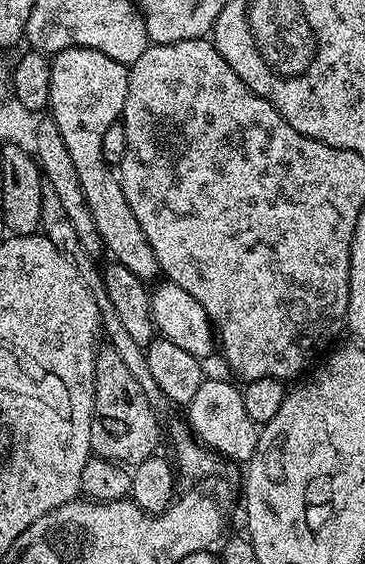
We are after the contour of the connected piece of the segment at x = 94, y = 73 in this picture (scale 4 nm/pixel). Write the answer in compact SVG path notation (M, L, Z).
M72 46L70 49L59 50L52 54L51 64L51 95L49 96L48 112L63 135L63 143L67 143L67 151L71 155L71 163L75 163L75 172L79 174L79 183L83 187L83 195L87 199L87 207L91 207L91 219L95 219L95 231L99 231L99 239L106 254L118 261L127 271L146 283L158 280L161 268L159 259L155 259L155 251L151 251L151 243L147 243L147 235L143 227L139 227L139 219L135 219L135 211L131 211L131 203L127 203L127 195L123 195L118 174L103 159L103 134L107 127L118 124L121 112L127 99L127 83L129 70L123 62L103 55L102 51L91 47Z

